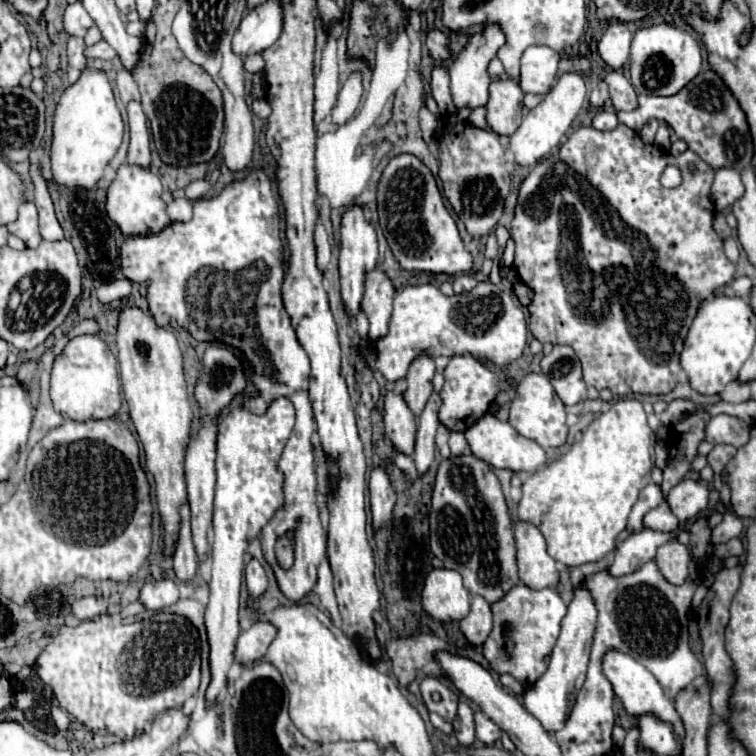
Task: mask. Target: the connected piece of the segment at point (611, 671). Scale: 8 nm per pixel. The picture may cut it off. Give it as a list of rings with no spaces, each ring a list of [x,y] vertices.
[[[610,650],[604,656],[604,674],[612,682],[616,696],[622,700],[622,704],[624,704],[624,708],[626,708],[626,712],[630,716],[642,716],[642,714],[648,714],[650,712],[652,716],[656,716],[656,718],[672,724],[674,726],[674,732],[680,738],[684,738],[684,724],[682,724],[680,714],[676,712],[672,700],[666,698],[666,694],[662,692],[662,688],[658,684],[658,680],[654,678],[654,674],[648,672],[640,662],[636,662],[628,654],[620,654],[618,650]]]

